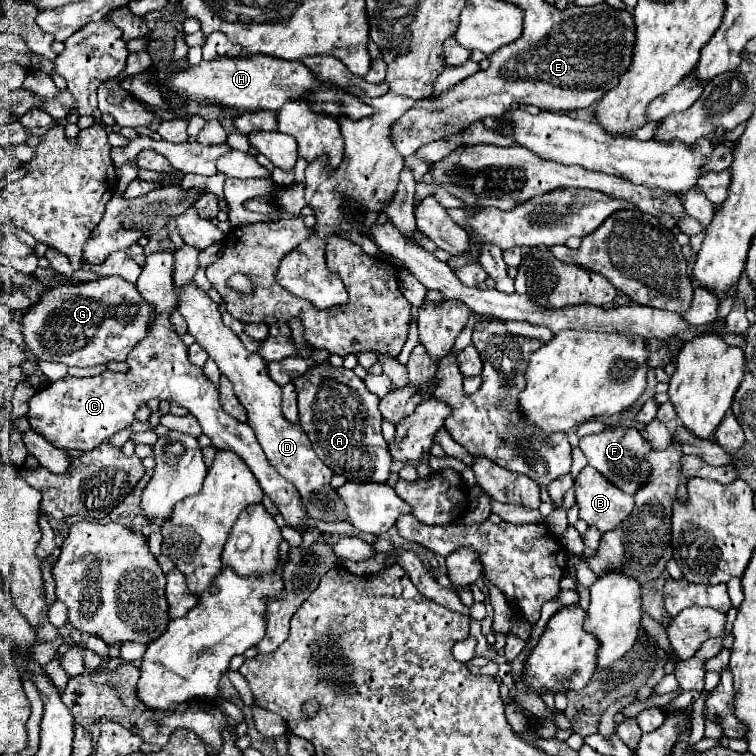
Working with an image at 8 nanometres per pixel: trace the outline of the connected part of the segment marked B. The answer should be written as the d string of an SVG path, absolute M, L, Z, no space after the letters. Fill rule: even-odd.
M585 467L577 475L575 497L579 505L579 519L595 527L601 535L619 527L635 505L631 495L617 489L593 467Z

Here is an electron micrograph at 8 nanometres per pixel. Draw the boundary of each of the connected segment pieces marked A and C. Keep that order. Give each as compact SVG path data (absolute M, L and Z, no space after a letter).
M321 363L291 383L299 395L299 425L311 439L317 457L349 481L385 483L393 457L389 457L389 447L381 435L379 397L365 387L365 381L351 369Z
M161 249L157 253L147 255L143 271L135 283L141 297L149 301L153 309L153 321L149 323L147 337L141 343L137 343L127 357L129 371L127 373L103 371L91 379L77 379L67 375L59 381L53 381L31 397L27 419L31 427L39 431L53 445L61 449L91 451L113 433L129 427L135 421L137 409L147 401L151 401L153 397L157 397L159 401L177 403L189 409L193 417L197 417L203 433L211 439L211 443L217 449L229 449L237 453L241 461L245 461L245 465L255 473L255 479L259 481L263 493L267 493L275 501L279 513L287 519L287 525L297 527L305 517L301 495L289 481L285 481L285 477L281 477L269 465L269 459L265 457L253 429L229 417L221 409L217 385L203 373L201 367L189 361L187 347L169 321L177 305L175 285L173 285L173 253L175 251Z

